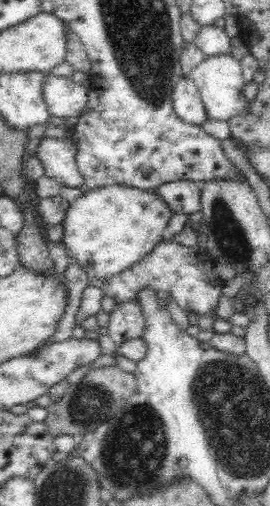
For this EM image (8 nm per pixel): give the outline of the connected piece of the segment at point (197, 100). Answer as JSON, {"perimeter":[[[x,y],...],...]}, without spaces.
{"perimeter":[[[182,75],[181,79],[175,82],[172,106],[175,115],[187,123],[200,125],[206,119],[206,111],[199,90],[189,75]]]}

